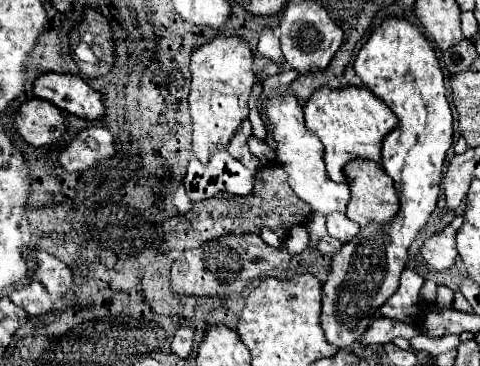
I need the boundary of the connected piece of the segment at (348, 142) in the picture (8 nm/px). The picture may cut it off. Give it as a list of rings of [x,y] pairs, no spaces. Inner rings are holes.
[[[323,87],[315,91],[305,105],[305,127],[325,145],[327,175],[335,183],[347,183],[345,165],[349,161],[369,159],[381,165],[381,143],[385,135],[397,127],[397,117],[365,87],[345,87],[335,91]]]

